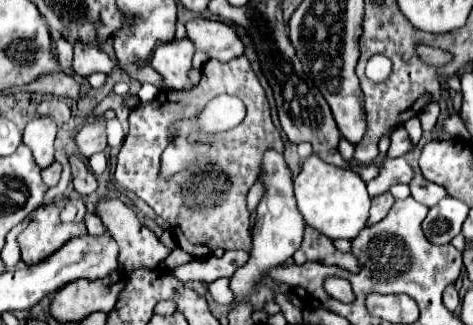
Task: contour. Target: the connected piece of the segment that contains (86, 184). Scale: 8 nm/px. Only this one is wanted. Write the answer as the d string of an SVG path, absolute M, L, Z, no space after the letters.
M73 154L73 156L69 156L69 162L71 162L71 170L73 170L75 190L84 196L91 194L91 192L97 188L97 180L95 180L95 176L89 172L89 168L85 166L83 158L77 156L77 154Z

